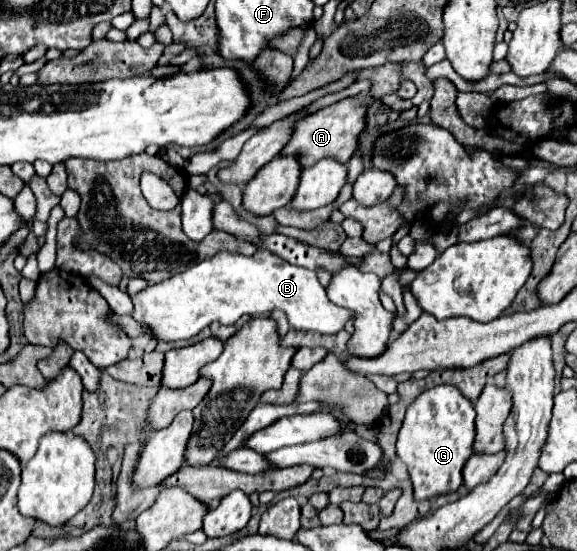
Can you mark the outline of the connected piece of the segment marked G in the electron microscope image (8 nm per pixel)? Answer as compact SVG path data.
M435 386L421 392L417 402L409 404L399 438L397 456L409 468L415 498L425 500L437 494L455 492L461 484L461 470L473 454L475 438L475 410L455 386Z

